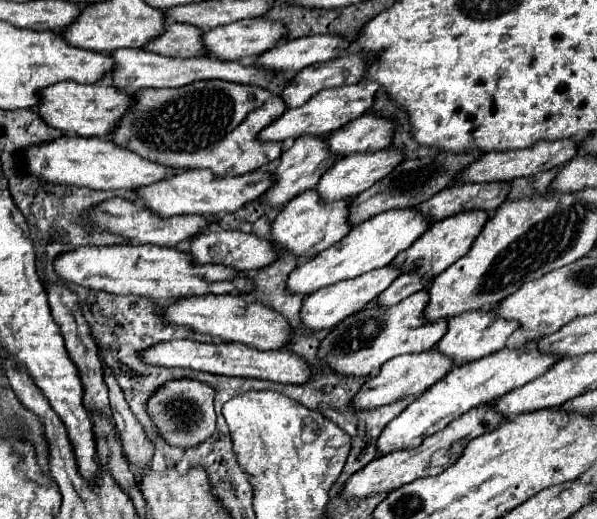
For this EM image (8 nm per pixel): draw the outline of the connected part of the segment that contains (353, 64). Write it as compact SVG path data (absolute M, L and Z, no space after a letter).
M348 53L348 56L342 56L342 58L306 66L298 74L294 74L294 78L288 82L288 86L284 86L282 100L286 100L288 108L298 108L298 106L304 106L320 90L356 84L364 74L362 62L370 60L370 58L374 58L374 56Z

